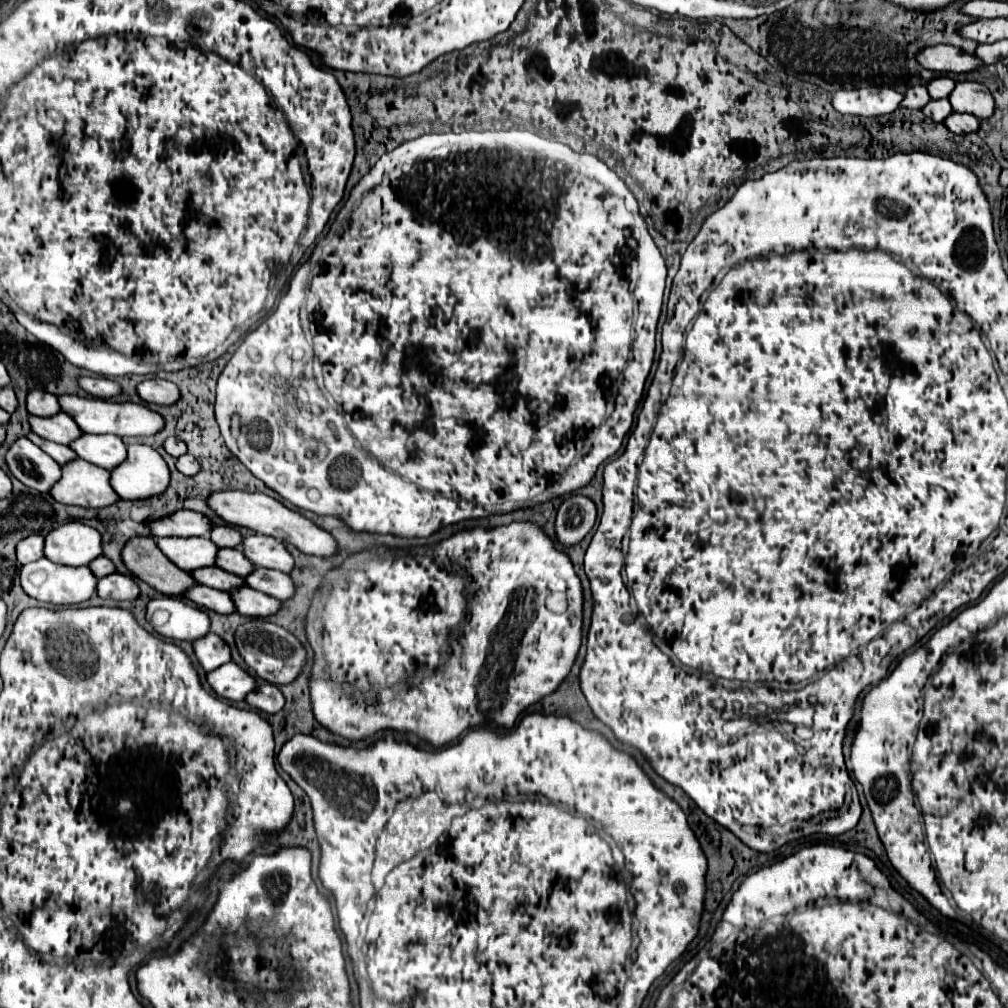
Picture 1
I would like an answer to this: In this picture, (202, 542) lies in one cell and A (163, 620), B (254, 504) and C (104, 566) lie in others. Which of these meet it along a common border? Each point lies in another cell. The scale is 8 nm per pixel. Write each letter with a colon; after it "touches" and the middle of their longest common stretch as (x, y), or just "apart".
A: apart
B: apart
C: apart

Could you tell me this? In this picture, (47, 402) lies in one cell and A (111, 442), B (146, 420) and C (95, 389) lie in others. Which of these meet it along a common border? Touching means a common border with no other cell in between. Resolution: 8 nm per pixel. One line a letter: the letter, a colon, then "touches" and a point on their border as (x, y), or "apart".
A: apart
B: touches (58, 404)
C: apart

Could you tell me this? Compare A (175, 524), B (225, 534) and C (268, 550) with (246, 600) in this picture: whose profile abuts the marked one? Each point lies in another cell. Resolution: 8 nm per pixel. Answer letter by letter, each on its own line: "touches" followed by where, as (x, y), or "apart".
A: apart
B: apart
C: apart

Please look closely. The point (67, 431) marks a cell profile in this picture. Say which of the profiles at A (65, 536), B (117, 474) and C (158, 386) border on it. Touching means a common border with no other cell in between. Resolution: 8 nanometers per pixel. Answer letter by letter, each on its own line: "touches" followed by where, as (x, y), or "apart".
A: apart
B: apart
C: apart

